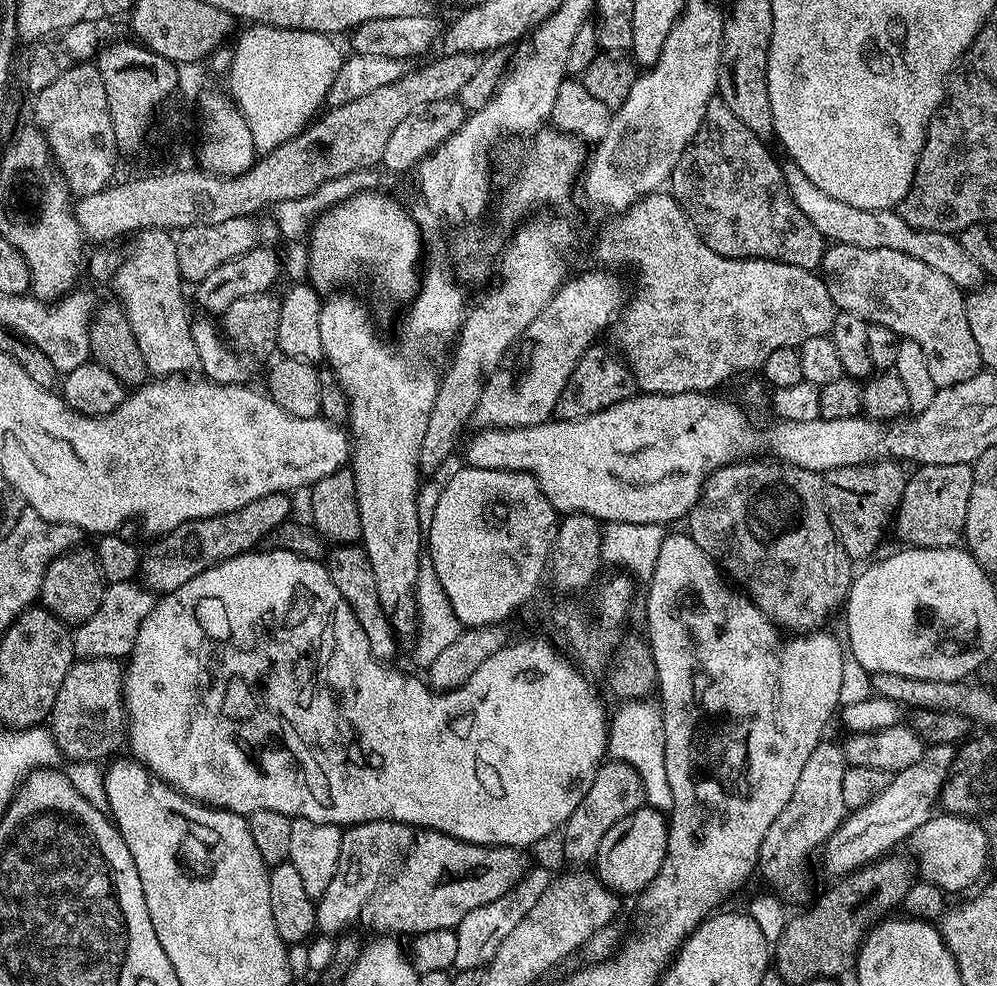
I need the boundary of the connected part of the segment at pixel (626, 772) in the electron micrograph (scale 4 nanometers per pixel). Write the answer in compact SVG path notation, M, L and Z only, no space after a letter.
M612 760L601 764L590 790L586 790L586 798L578 802L574 814L564 824L562 835L564 835L564 852L573 860L573 865L584 866L587 862L595 861L598 842L622 818L626 818L634 810L645 807L644 783L635 769L621 760Z

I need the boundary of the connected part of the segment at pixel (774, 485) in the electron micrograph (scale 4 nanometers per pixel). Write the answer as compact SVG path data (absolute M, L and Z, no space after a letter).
M737 462L729 464L726 468L719 468L718 471L709 476L704 483L704 491L700 493L700 500L692 507L692 511L686 517L687 535L692 537L698 546L720 569L721 573L733 585L738 586L739 591L743 592L752 603L762 610L762 614L768 617L777 629L785 630L789 628L792 634L811 634L825 627L824 623L832 616L832 611L848 599L848 591L852 589L854 579L853 561L849 560L846 550L841 546L840 539L836 537L836 531L832 528L832 523L828 517L828 507L824 504L824 478L819 472L811 472L805 468L793 468L791 466L780 466L784 468L771 468L768 464L752 464L756 462Z

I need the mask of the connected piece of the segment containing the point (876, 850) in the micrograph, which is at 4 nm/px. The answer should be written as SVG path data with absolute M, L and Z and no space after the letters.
M934 744L925 747L924 756L918 758L918 762L914 762L914 766L906 766L906 770L895 773L892 781L886 786L886 790L882 790L882 794L878 794L869 804L855 809L851 814L845 815L843 824L836 829L835 834L828 839L824 856L824 864L833 872L833 877L839 878L854 872L858 868L865 867L883 857L885 854L891 853L895 844L907 841L914 834L914 830L918 830L918 826L922 826L934 814L935 806L941 799L945 784L948 783L950 773L953 771L956 760L957 749L950 744Z

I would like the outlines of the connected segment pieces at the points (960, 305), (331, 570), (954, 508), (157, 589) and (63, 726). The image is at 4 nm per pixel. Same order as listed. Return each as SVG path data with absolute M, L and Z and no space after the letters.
M833 243L824 249L822 279L839 311L858 314L858 318L867 320L869 324L886 326L904 340L918 342L922 354L926 354L926 366L930 366L930 378L934 378L937 389L958 386L958 382L966 382L981 372L978 342L974 342L970 322L966 322L965 293L933 267L897 250L863 249L862 246Z
M356 544L333 547L327 553L326 567L334 586L338 586L338 594L346 598L354 618L358 618L358 626L366 630L366 642L370 642L370 654L374 654L374 658L381 662L391 661L388 659L396 652L396 632L392 629L393 621L378 598L378 582L374 582L374 570L363 547Z
M920 464L917 472L904 481L904 493L894 517L894 532L901 545L909 548L950 548L961 543L966 522L966 506L970 506L972 464Z
M282 492L266 494L266 498L258 498L246 506L242 506L233 512L224 512L220 516L211 516L205 520L191 520L182 526L178 526L173 532L165 532L147 549L143 549L140 557L140 571L138 580L143 587L153 594L167 594L178 590L178 586L186 586L190 578L202 574L208 568L214 567L222 560L228 560L232 556L240 556L244 552L253 551L259 540L263 541L267 536L282 523L293 515L292 504L287 495Z
M110 658L77 659L73 663L66 678L62 678L62 686L58 690L58 698L54 698L50 717L50 731L60 748L61 757L72 762L104 762L119 753L116 751L119 750L120 743L123 745L126 740L124 673L125 669L122 667L121 661Z

